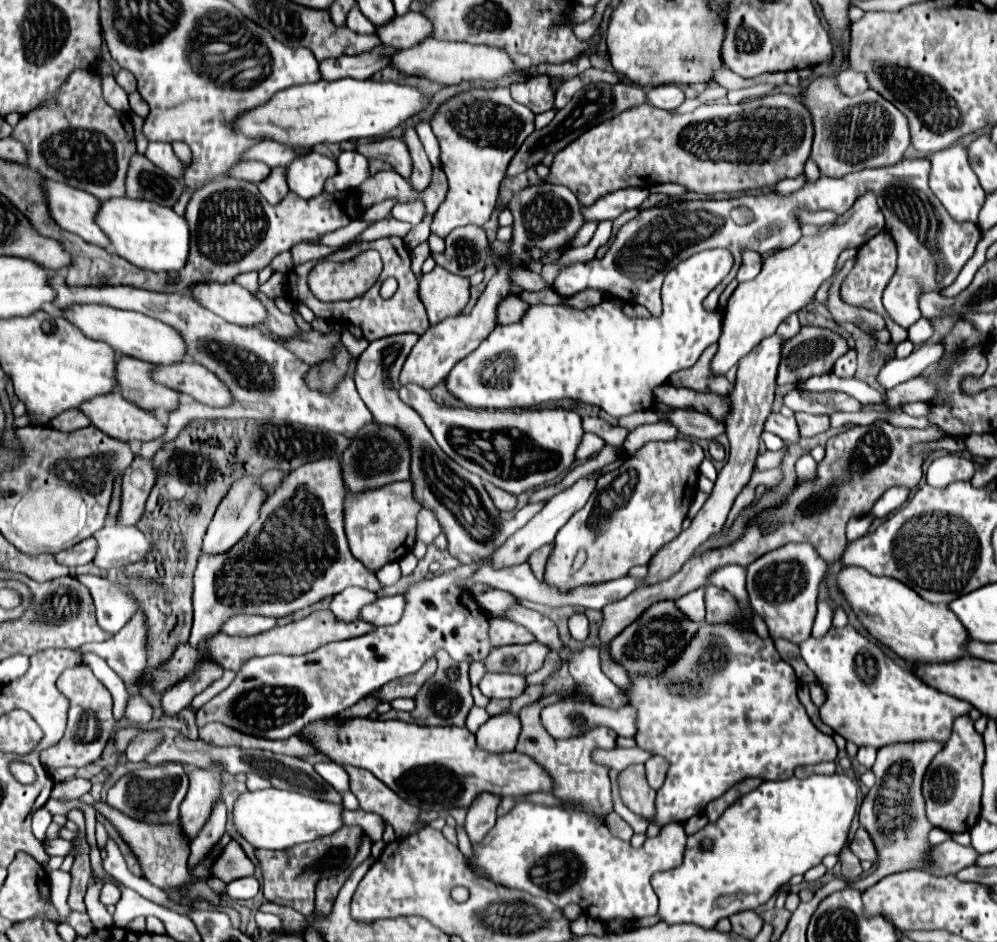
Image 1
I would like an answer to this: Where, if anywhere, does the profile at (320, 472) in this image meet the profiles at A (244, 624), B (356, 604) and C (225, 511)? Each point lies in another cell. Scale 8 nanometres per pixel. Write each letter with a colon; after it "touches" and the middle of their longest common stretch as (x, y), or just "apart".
A: touches (247, 614)
B: touches (354, 586)
C: touches (241, 537)

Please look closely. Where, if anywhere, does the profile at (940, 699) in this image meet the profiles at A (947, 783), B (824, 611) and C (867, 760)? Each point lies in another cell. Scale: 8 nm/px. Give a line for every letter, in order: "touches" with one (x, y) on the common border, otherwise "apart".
A: touches (952, 724)
B: touches (823, 635)
C: touches (869, 745)

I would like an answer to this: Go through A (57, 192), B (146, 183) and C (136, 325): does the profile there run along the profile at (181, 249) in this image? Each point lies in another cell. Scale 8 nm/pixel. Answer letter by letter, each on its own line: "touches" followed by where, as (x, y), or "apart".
A: touches (102, 229)
B: touches (150, 201)
C: apart

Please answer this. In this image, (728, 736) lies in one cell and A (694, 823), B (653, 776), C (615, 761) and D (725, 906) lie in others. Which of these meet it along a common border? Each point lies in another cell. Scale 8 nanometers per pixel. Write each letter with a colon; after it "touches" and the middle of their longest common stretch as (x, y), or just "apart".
A: touches (692, 816)
B: touches (667, 769)
C: touches (645, 749)
D: touches (779, 779)

